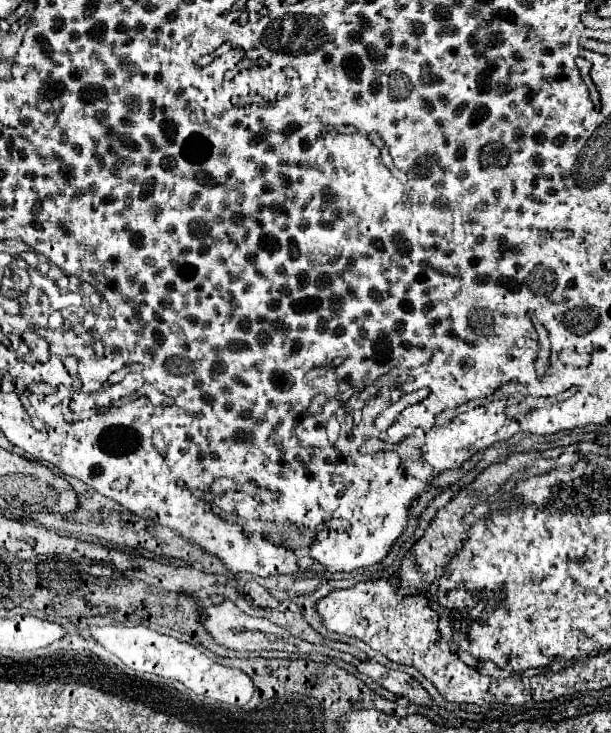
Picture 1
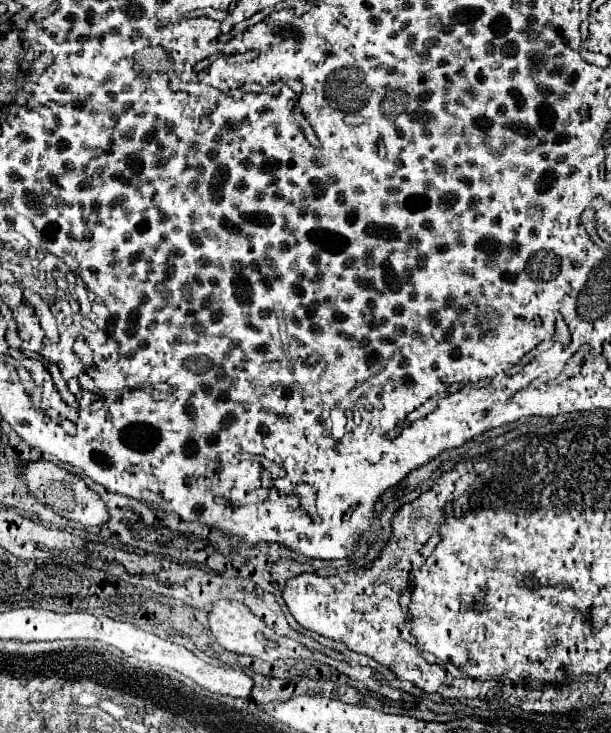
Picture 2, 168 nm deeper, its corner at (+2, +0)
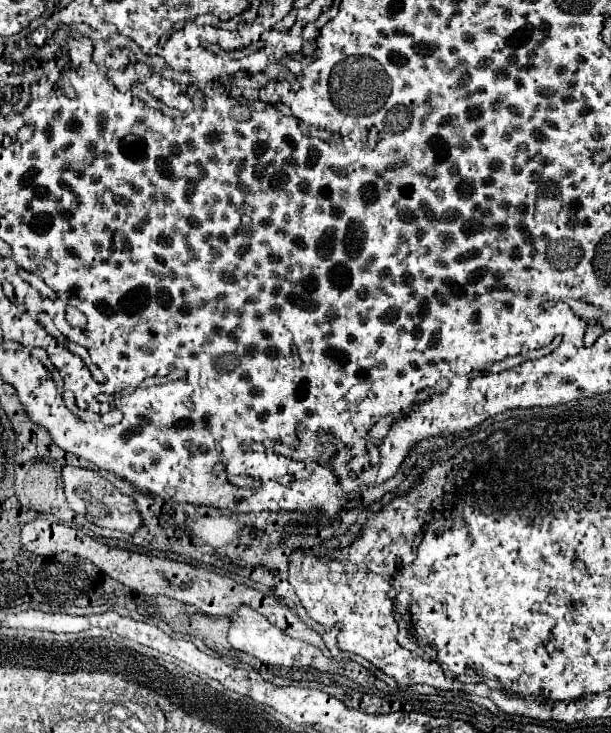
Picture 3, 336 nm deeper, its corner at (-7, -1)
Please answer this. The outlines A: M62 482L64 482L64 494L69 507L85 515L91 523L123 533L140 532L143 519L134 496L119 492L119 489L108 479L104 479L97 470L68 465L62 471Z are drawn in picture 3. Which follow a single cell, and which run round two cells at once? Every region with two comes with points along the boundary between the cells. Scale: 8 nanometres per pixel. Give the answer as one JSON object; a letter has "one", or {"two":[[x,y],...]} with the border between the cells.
{"A":"one"}

